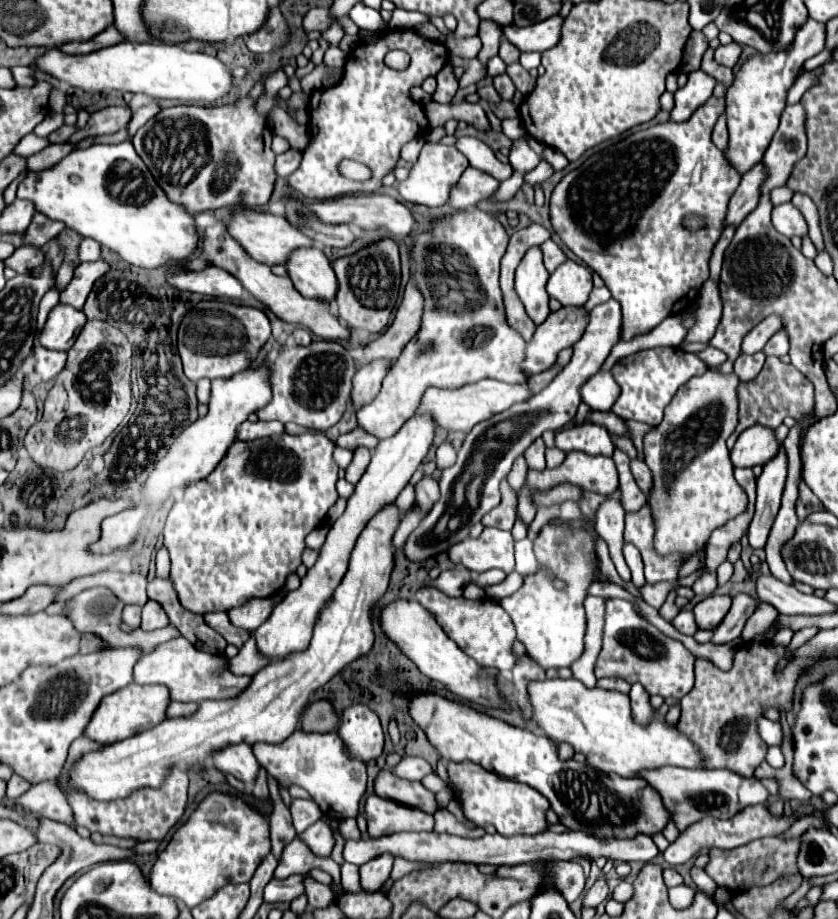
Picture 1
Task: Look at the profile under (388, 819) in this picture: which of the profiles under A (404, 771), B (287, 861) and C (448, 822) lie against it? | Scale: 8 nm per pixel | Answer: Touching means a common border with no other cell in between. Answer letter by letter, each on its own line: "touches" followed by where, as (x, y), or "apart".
A: apart
B: apart
C: touches (434, 822)

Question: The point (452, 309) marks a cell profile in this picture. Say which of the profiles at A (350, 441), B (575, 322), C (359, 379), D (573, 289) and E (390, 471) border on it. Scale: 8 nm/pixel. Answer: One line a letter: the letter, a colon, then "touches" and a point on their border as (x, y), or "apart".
A: touches (368, 432)
B: touches (523, 361)
C: touches (379, 389)
D: apart
E: touches (399, 429)

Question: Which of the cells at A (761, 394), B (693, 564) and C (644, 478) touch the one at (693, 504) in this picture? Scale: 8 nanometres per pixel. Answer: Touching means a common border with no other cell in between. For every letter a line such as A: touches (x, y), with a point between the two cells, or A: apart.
A: touches (737, 417)
B: touches (694, 554)
C: touches (651, 475)

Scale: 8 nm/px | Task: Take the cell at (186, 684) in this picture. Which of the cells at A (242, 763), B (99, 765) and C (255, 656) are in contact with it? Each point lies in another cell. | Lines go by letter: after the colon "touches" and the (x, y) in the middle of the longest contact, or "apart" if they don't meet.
A: apart
B: touches (230, 698)
C: touches (235, 673)

